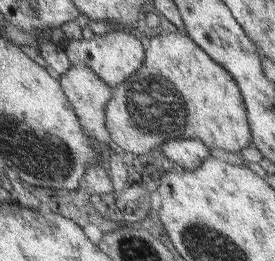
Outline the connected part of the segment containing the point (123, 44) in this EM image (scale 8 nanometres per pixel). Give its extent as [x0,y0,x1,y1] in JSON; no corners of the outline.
[64,30,146,89]

